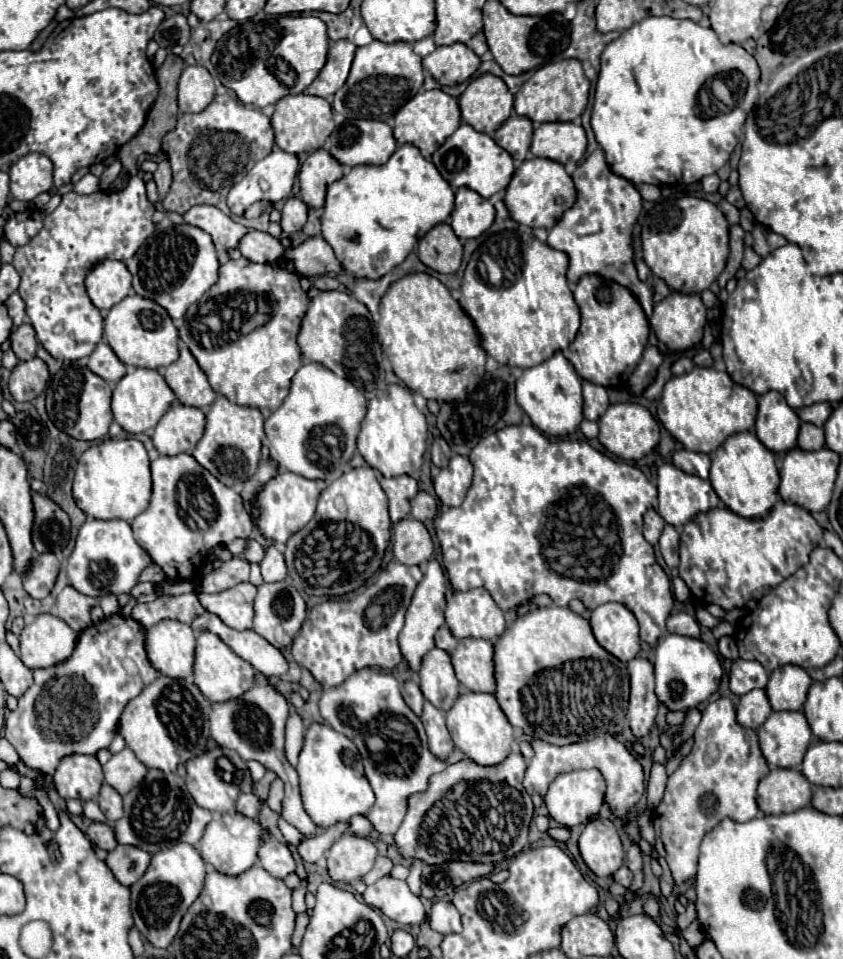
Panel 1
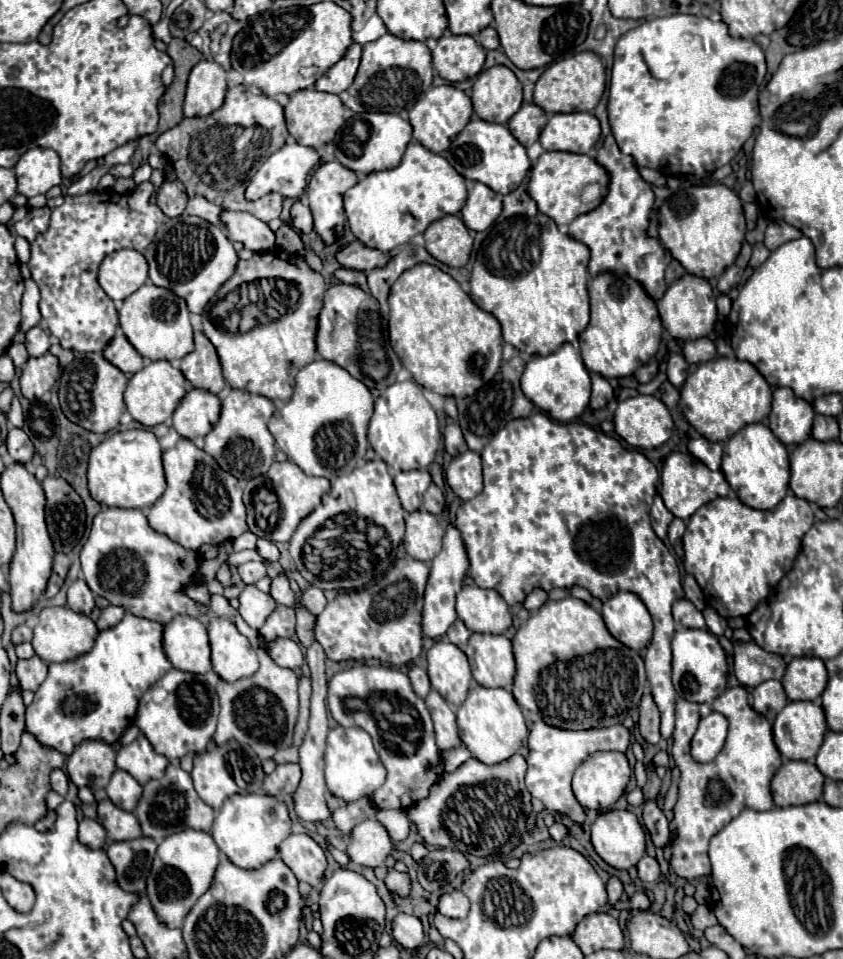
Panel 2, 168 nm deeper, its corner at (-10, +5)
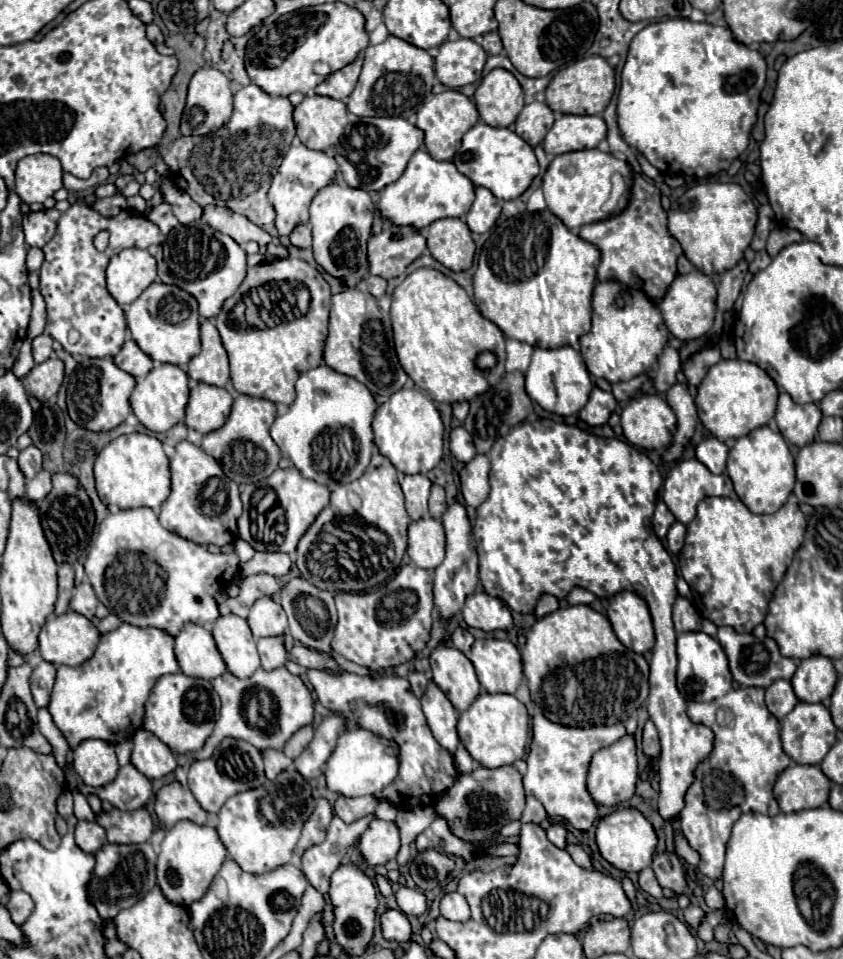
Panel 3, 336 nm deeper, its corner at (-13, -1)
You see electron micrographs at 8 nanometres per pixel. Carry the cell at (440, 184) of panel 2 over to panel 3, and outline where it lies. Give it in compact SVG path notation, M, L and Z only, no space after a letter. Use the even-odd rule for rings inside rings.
M424 148L416 150L404 174L378 192L378 212L382 220L396 226L412 226L418 232L440 218L460 218L474 202L474 184L456 170L452 162L434 160Z

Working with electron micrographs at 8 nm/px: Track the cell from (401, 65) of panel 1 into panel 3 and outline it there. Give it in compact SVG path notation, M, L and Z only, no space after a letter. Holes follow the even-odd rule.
M388 36L386 42L368 46L356 90L348 96L346 106L356 116L398 116L408 122L416 122L416 110L432 94L434 84L434 60L432 56L408 44L396 36Z

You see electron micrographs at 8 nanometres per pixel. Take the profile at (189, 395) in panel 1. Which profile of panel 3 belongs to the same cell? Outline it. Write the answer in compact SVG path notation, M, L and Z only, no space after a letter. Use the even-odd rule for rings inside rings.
M202 320L200 338L202 338L202 352L190 360L188 376L204 384L224 388L226 382L230 380L230 370L228 370L228 356L226 350L222 348L216 326L210 324L208 320Z

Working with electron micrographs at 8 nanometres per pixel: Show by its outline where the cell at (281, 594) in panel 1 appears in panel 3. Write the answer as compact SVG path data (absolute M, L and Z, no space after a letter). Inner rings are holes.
M284 636L258 638L258 654L260 654L264 670L274 670L276 666L284 666L286 664Z

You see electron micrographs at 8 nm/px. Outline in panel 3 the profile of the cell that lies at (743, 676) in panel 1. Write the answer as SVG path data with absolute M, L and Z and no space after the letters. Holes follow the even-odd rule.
M722 626L722 628L718 628L718 642L722 644L722 648L728 656L730 672L732 672L734 680L742 686L768 688L776 680L790 680L796 670L796 662L792 658L784 658L772 638L758 640L752 634L738 634L734 628Z

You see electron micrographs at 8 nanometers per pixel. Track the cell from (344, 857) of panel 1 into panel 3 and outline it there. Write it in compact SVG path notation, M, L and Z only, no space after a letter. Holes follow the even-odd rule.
M372 818L368 830L358 840L358 850L366 864L384 866L400 850L400 836L396 824Z

